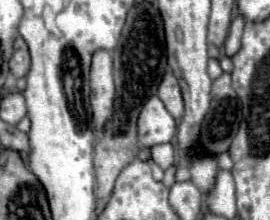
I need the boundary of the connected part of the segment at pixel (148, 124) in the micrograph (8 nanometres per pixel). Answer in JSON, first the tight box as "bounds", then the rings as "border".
{"bounds":[138,96,176,148],"border":[[[152,96],[138,118],[138,142],[146,148],[170,142],[176,134],[176,122],[158,96]]]}

